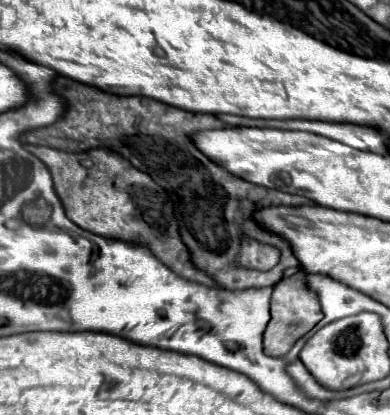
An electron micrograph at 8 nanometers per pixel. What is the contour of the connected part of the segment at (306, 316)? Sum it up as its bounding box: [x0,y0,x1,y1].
[264,269,320,357]

